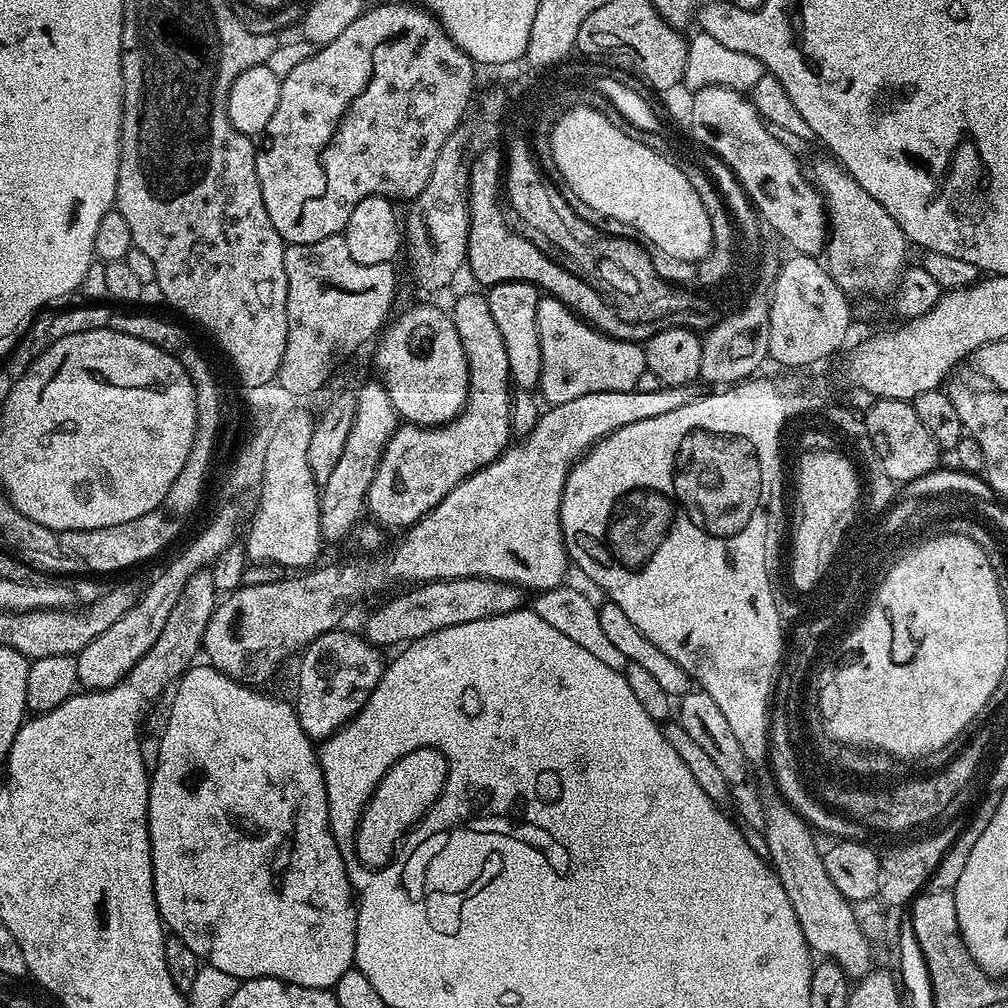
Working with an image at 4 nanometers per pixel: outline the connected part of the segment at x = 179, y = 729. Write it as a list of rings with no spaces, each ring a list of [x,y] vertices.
[[[207,662],[188,669],[180,678],[172,700],[172,713],[164,733],[159,733],[160,753],[148,785],[148,829],[152,847],[152,877],[160,919],[207,967],[233,976],[237,982],[274,978],[307,988],[335,989],[338,978],[353,967],[356,959],[356,912],[348,865],[336,845],[328,821],[326,782],[314,741],[304,733],[296,709],[284,700],[263,696],[255,687],[242,684],[219,672]]]

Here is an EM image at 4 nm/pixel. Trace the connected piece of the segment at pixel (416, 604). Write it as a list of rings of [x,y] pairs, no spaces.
[[[486,578],[462,580],[434,580],[427,584],[409,587],[408,592],[376,608],[368,616],[362,635],[369,644],[385,646],[421,640],[432,632],[446,630],[450,626],[462,626],[466,622],[478,622],[482,618],[501,616],[521,611],[525,607],[525,589],[516,584]]]

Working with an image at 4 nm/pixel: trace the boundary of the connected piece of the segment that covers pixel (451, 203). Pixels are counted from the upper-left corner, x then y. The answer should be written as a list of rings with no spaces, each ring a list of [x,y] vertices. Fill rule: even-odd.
[[[453,134],[438,150],[438,159],[434,162],[434,171],[430,173],[430,182],[426,182],[426,190],[411,201],[406,216],[406,248],[412,251],[412,272],[416,280],[428,292],[436,292],[444,288],[456,275],[466,268],[468,258],[468,164],[466,163],[466,144]]]

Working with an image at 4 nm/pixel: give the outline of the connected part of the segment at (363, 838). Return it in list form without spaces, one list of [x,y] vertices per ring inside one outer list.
[[[419,748],[397,760],[394,767],[380,780],[367,807],[361,812],[356,827],[360,837],[357,861],[378,870],[391,863],[394,840],[411,826],[419,823],[447,784],[448,761],[436,748]]]

